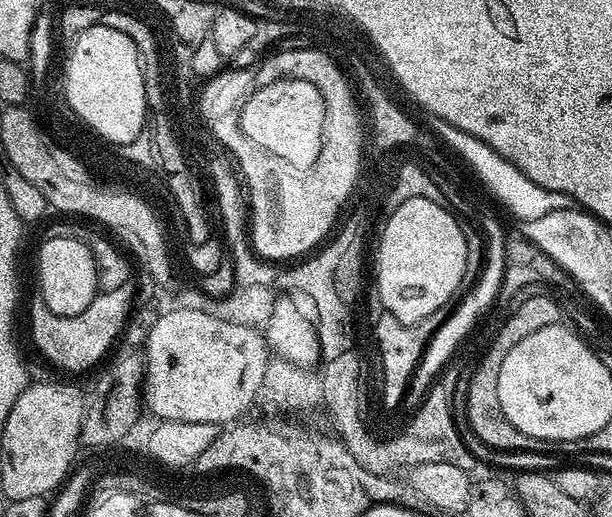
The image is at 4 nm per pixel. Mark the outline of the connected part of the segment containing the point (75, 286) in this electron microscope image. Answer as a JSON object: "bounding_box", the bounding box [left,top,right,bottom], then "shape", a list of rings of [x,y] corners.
{"bounding_box":[36,234,100,316],"shape":[[[66,234],[52,236],[41,246],[36,256],[36,280],[46,306],[59,316],[81,315],[94,301],[100,287],[94,254],[90,254],[85,244]]]}

